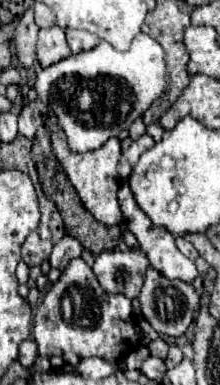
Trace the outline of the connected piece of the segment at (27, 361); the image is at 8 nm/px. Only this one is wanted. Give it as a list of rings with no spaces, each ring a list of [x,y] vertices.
[[[25,340],[21,346],[19,346],[19,362],[21,362],[21,366],[23,368],[31,368],[33,364],[35,364],[35,360],[37,360],[37,356],[39,356],[39,352],[37,352],[37,344],[35,344],[35,340]]]

